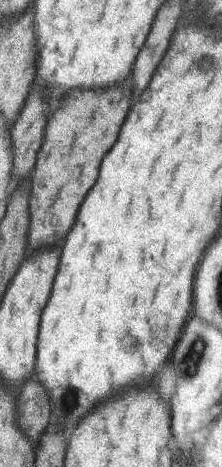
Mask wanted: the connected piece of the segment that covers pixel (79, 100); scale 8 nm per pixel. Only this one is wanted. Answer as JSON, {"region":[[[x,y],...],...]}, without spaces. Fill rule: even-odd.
{"region":[[[124,81],[124,85],[112,85],[110,89],[72,89],[66,93],[66,97],[60,101],[58,111],[48,121],[44,145],[38,153],[38,161],[32,173],[32,195],[30,195],[29,205],[30,229],[27,230],[28,255],[42,245],[46,248],[46,245],[56,243],[72,227],[82,199],[86,197],[90,187],[96,183],[98,165],[102,157],[108,153],[108,149],[116,143],[118,131],[130,111],[134,93],[132,93],[132,87],[128,87],[126,83],[128,81]]]}

